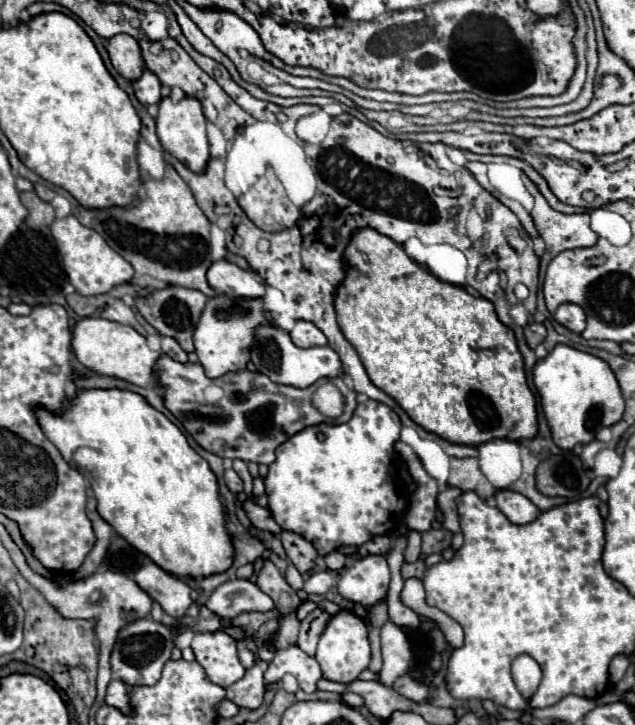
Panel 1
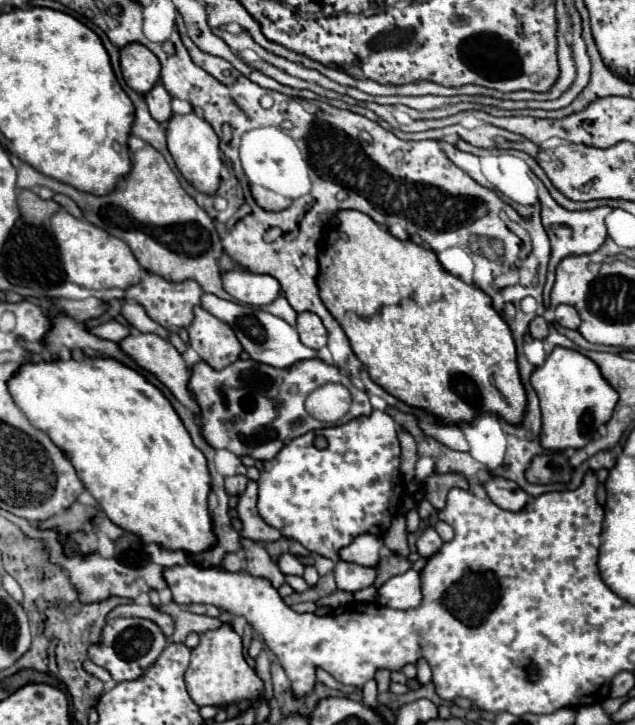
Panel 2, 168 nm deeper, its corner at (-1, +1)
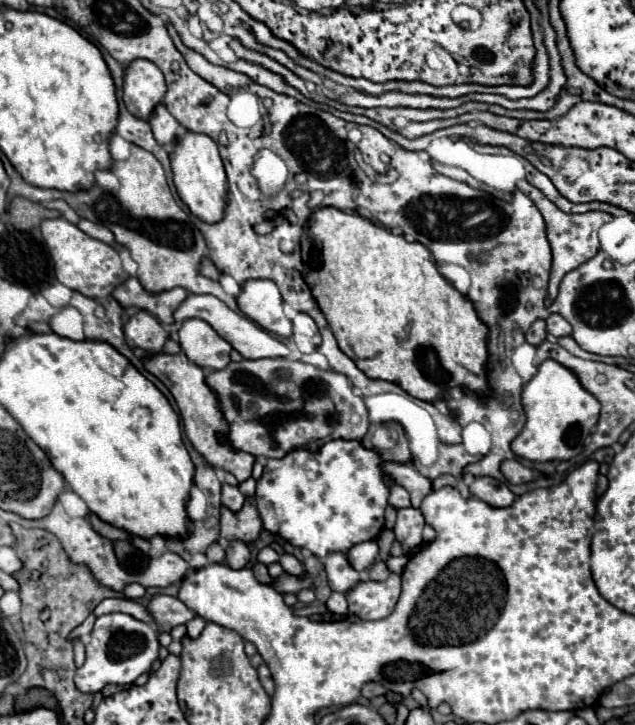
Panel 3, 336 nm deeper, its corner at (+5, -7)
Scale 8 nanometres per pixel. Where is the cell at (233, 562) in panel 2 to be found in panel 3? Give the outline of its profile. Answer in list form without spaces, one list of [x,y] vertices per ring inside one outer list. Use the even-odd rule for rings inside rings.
[[[213,543],[205,555],[207,555],[209,563],[225,563],[225,549],[219,543]]]

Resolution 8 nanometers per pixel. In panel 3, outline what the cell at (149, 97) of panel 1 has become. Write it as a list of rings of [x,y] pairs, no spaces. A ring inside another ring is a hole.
[[[159,103],[153,109],[153,113],[149,117],[149,125],[151,125],[151,131],[159,143],[175,143],[177,119],[167,111],[167,107],[163,103]]]

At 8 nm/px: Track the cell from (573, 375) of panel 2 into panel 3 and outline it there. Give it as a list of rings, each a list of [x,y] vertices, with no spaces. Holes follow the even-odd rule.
[[[547,359],[539,365],[537,375],[523,387],[523,409],[527,413],[525,429],[511,443],[511,449],[517,457],[529,461],[567,461],[579,455],[591,435],[591,429],[599,421],[601,405],[599,401],[581,385],[579,377],[557,363]]]

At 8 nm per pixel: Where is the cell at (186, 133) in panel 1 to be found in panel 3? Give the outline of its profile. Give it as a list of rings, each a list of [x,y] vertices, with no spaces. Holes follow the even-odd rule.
[[[187,131],[181,135],[171,153],[171,169],[173,169],[173,183],[181,201],[189,207],[189,211],[207,223],[217,223],[223,217],[225,209],[225,193],[227,193],[227,177],[223,169],[223,161],[219,157],[217,143],[203,135]]]

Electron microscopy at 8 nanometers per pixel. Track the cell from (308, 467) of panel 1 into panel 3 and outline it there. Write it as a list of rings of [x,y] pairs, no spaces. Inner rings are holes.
[[[333,439],[323,443],[317,451],[295,449],[281,459],[269,459],[263,475],[257,479],[255,499],[263,527],[289,541],[293,547],[301,547],[317,555],[319,559],[329,553],[347,553],[355,543],[375,539],[385,525],[385,509],[389,499],[389,485],[381,469],[383,459],[375,449],[367,449],[361,441]]]

